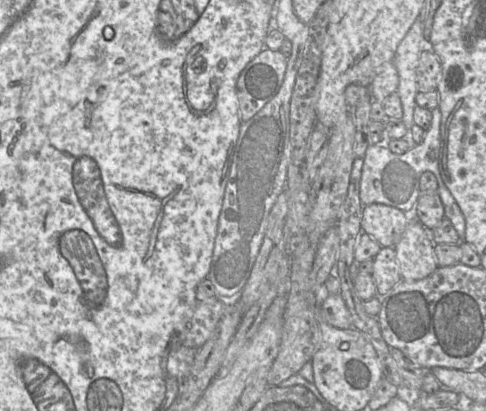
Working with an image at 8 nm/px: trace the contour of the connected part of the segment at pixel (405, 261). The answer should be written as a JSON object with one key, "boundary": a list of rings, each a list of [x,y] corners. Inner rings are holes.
{"boundary":[[[410,220],[394,246],[402,280],[423,279],[438,267],[430,233],[418,220]]]}

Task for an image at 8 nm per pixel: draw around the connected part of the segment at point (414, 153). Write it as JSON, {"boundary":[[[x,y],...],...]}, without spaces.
{"boundary":[[[434,108],[431,112],[432,120],[430,127],[425,131],[424,140],[420,144],[411,147],[407,152],[395,154],[386,145],[371,144],[368,146],[362,166],[360,200],[363,205],[381,203],[407,212],[416,206],[417,200],[421,195],[419,189],[421,175],[427,171],[432,172],[437,179],[437,192],[444,206],[445,218],[451,221],[460,240],[464,241],[466,229],[465,218],[441,177],[441,112],[439,108]]]}

